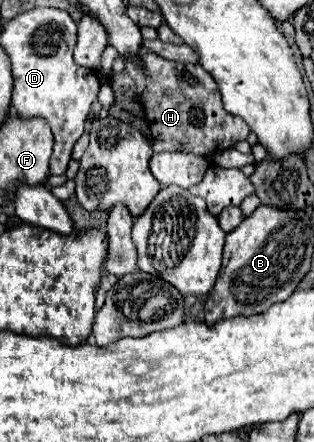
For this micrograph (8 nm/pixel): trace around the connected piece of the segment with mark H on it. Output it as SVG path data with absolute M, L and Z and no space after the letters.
M141 47L139 55L143 67L125 59L125 71L113 73L111 85L115 91L115 103L109 109L109 115L141 129L151 141L155 153L181 149L185 153L213 155L247 139L251 131L249 125L241 117L225 111L219 87L201 65L191 67L189 71L185 69L183 73L177 63L155 55L147 47Z

